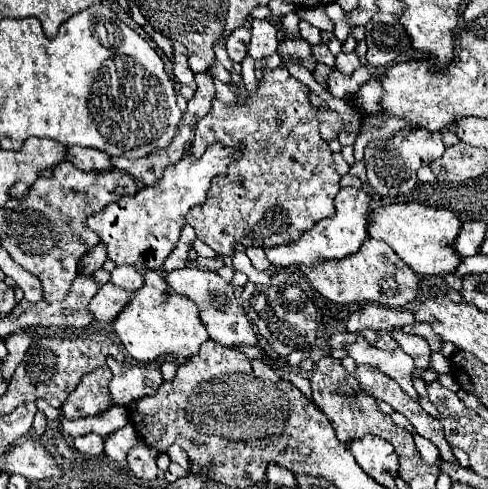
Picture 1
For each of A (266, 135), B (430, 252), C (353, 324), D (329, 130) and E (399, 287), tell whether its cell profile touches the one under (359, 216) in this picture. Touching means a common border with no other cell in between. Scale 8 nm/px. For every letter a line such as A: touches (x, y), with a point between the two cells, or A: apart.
A: touches (312, 227)
B: touches (368, 224)
C: apart
D: apart
E: touches (335, 258)

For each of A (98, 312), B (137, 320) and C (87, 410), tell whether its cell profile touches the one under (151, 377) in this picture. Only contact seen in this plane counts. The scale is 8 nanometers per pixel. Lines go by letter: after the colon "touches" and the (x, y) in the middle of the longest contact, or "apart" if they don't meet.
A: apart
B: touches (144, 362)
C: touches (109, 383)

